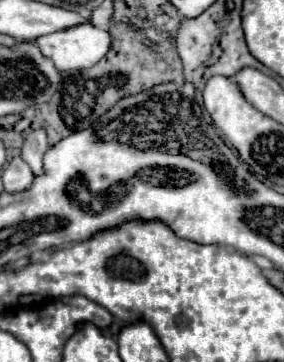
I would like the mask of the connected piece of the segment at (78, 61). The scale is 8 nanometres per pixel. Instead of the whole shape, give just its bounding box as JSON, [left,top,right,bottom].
[33,22,111,72]

